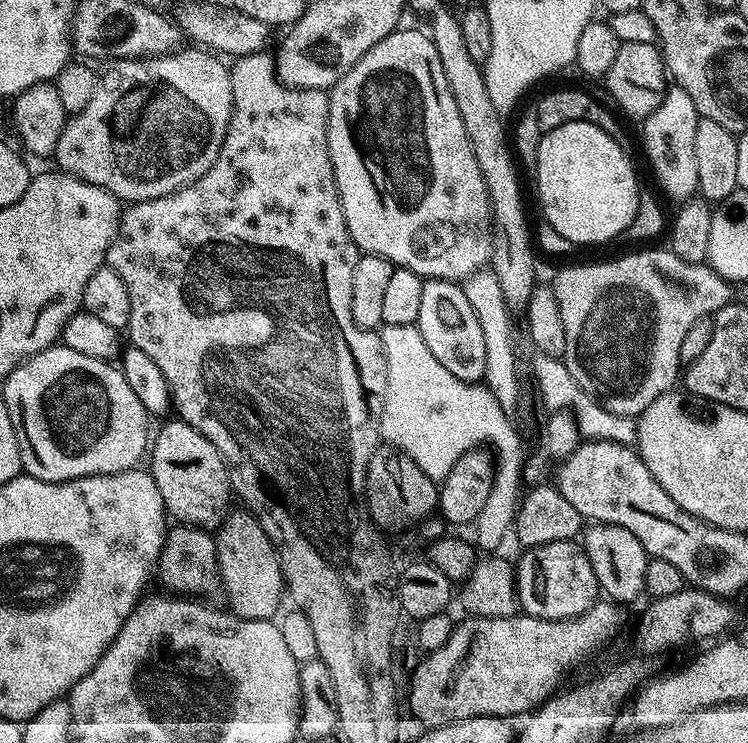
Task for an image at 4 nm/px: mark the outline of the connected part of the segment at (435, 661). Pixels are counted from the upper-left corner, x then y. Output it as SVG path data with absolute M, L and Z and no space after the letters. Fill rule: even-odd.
M600 598L590 606L590 610L565 620L543 620L527 614L506 618L468 616L453 627L449 640L440 649L429 651L417 666L412 685L408 688L408 708L424 726L439 726L475 716L523 717L539 708L561 687L560 679L564 672L602 651L619 634L624 624L624 612L620 608L623 607L619 603Z

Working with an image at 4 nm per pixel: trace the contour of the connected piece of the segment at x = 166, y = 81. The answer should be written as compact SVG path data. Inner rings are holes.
M194 46L186 48L166 56L111 61L105 67L108 69L99 73L94 98L64 125L54 157L55 163L60 163L59 171L105 188L121 202L162 198L202 178L214 158L218 158L218 150L226 138L232 117L232 74L219 55Z

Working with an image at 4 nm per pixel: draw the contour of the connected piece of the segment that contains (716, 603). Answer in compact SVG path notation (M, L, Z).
M686 586L678 594L658 596L651 603L636 624L636 644L644 654L668 652L695 640L704 640L707 636L719 637L731 629L728 628L732 624L732 608L728 605L731 603L725 597L715 596L701 588Z

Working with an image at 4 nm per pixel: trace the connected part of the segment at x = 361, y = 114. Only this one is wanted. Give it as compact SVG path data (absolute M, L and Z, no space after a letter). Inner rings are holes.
M401 27L399 30L392 32L382 42L378 42L371 50L364 55L350 71L339 80L337 84L332 85L328 97L328 149L330 150L330 162L334 170L334 178L338 186L338 194L342 202L342 214L346 218L346 226L350 230L350 238L356 244L361 253L378 255L388 259L396 268L405 268L421 278L431 278L434 280L455 280L462 282L468 276L481 271L492 259L492 203L488 197L488 187L482 178L482 170L474 158L474 150L470 146L470 138L466 134L466 126L462 126L462 114L458 114L458 106L454 106L454 94L450 94L450 86L446 86L446 73L442 71L442 62L438 59L438 50L434 50L434 42L427 31L415 32L412 28Z

